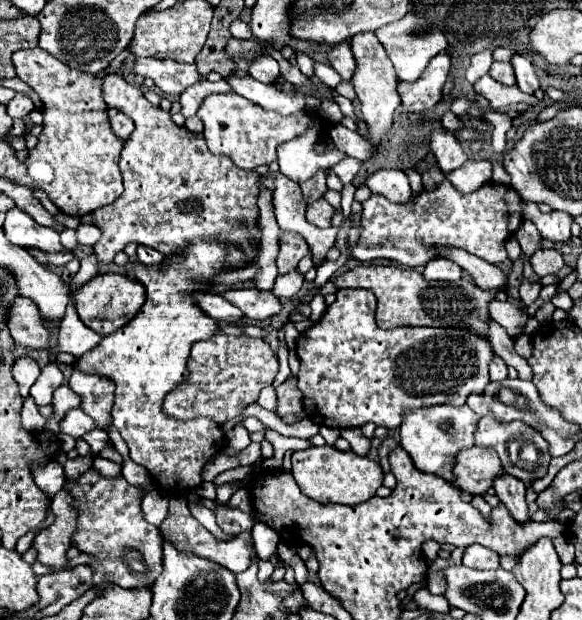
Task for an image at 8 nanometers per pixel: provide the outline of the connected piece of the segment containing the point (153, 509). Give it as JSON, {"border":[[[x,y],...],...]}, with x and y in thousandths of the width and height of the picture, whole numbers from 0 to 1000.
{"border":[[[275,789],[254,792],[244,802],[244,827],[261,847],[271,850],[289,831],[289,802]]]}

